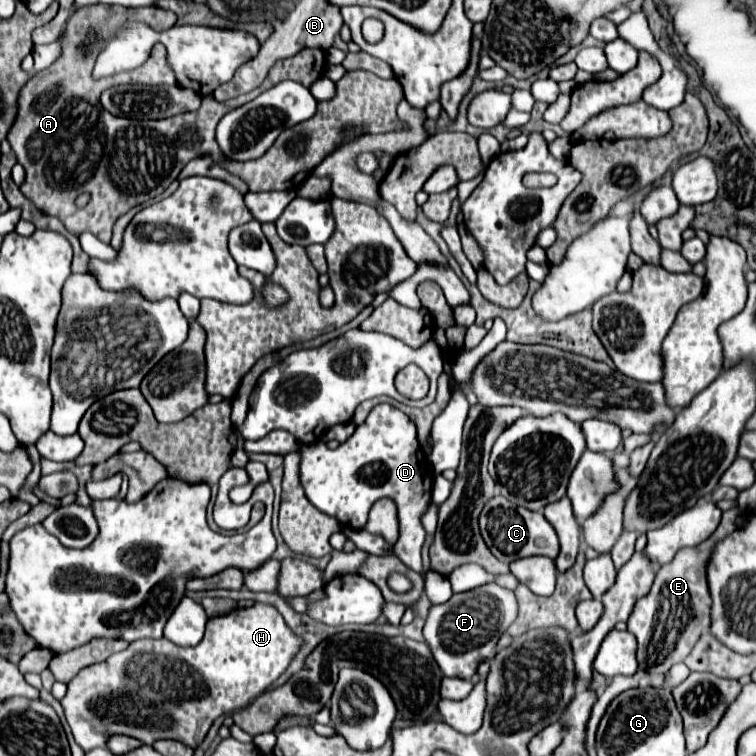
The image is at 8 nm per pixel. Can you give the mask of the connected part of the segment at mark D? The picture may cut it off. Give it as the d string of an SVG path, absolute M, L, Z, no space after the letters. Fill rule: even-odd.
M383 403L369 413L367 421L337 449L329 449L323 441L301 447L301 483L307 499L323 513L335 517L341 525L363 529L375 501L387 497L397 505L399 537L394 554L407 567L423 573L421 547L425 543L425 527L421 517L431 505L433 467L419 447L413 421L399 409Z

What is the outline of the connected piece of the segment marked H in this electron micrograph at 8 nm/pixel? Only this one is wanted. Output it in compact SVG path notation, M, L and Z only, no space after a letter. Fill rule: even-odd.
M255 603L249 609L235 609L225 617L209 619L205 637L195 647L177 647L165 637L133 641L125 651L115 653L103 663L83 669L67 685L69 689L61 705L65 709L65 717L73 731L73 737L83 751L107 747L107 741L113 735L135 737L145 745L153 745L159 739L175 739L197 749L217 717L247 707L253 697L261 695L279 679L279 675L287 671L291 661L299 653L301 643L303 639L287 627L275 607Z

